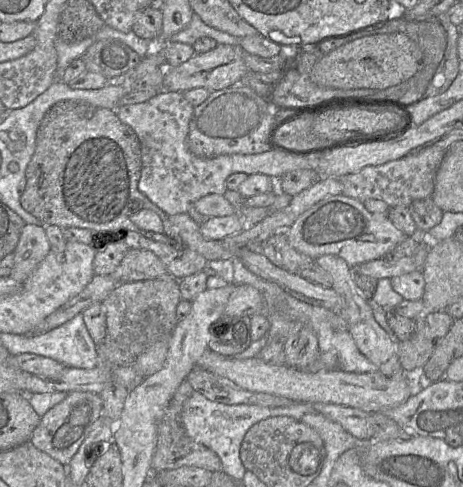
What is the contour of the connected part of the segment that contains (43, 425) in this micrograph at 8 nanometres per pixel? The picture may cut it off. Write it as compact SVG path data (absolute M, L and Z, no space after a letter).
M87 391L69 392L64 400L41 417L30 441L39 451L52 457L64 467L68 467L73 456L101 415L102 399L98 394Z

